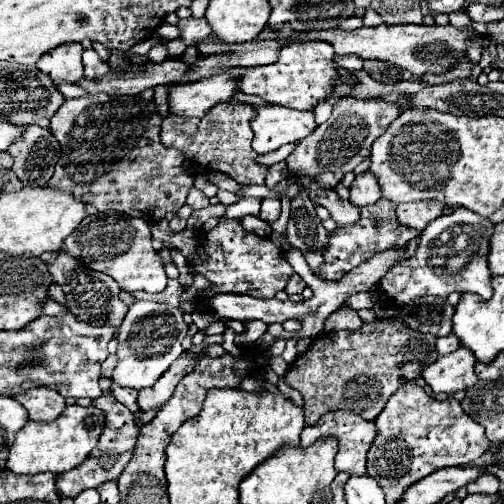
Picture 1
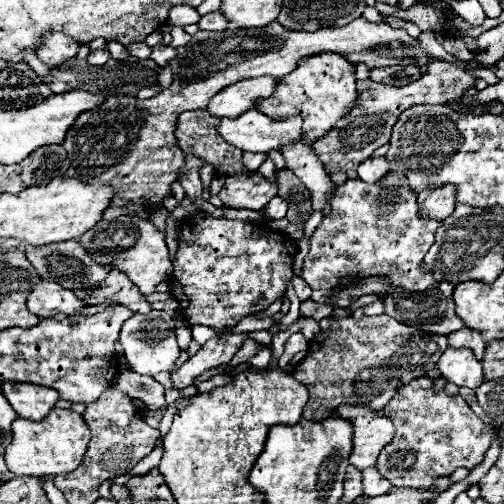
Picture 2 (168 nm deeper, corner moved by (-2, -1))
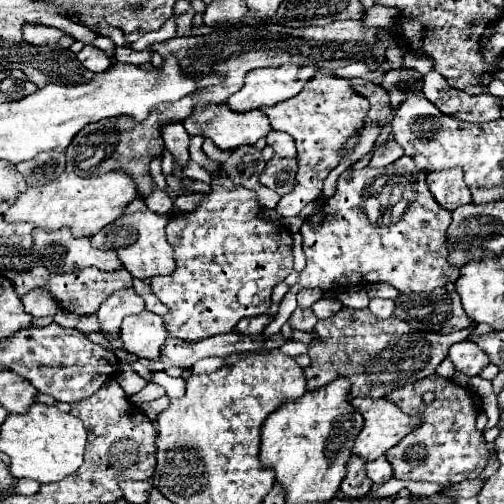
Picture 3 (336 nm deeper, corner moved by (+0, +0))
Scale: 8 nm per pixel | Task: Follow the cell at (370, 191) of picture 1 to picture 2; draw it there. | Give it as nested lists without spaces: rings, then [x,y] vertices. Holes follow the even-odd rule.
[[[370,157],[358,167],[358,177],[366,183],[378,183],[388,173],[388,161],[384,157]]]

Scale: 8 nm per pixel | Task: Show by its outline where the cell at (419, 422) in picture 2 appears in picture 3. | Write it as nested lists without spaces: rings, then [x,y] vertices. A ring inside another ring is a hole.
[[[432,374],[430,378],[406,384],[390,392],[386,398],[396,406],[400,406],[402,410],[408,410],[408,414],[418,414],[418,412],[424,414],[424,424],[386,452],[386,458],[394,468],[394,478],[446,484],[480,476],[480,472],[486,468],[486,460],[490,454],[486,450],[482,432],[476,428],[480,402],[474,390],[462,388],[454,380],[446,380],[440,378],[438,374]],[[424,392],[434,392],[434,402],[430,406],[422,404]]]

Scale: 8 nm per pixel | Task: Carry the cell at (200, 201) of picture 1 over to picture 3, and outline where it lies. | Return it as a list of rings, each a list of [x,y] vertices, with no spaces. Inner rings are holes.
[[[174,122],[174,124],[166,124],[162,128],[162,138],[164,138],[164,144],[166,148],[172,152],[174,160],[178,164],[186,164],[190,162],[190,154],[188,154],[188,142],[190,142],[190,136],[186,134],[186,130],[182,128],[180,122]]]

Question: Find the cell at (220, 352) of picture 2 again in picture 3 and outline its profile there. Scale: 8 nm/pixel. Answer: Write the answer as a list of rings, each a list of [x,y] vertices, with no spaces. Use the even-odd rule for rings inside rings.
[[[262,314],[262,316],[254,316],[254,318],[244,318],[242,322],[238,322],[236,330],[242,332],[242,334],[248,334],[248,336],[258,336],[262,334],[262,330],[274,320],[274,316],[270,314]]]

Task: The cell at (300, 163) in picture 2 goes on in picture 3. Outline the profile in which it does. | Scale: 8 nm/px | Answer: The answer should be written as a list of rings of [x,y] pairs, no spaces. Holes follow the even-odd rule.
[[[270,132],[266,136],[268,140],[268,146],[274,148],[274,152],[278,156],[296,156],[296,146],[294,146],[294,140],[286,134],[286,132]]]

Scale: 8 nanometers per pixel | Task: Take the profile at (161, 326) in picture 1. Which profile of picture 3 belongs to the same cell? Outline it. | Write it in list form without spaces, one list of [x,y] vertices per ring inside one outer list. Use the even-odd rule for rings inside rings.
[[[144,310],[136,316],[126,316],[120,326],[120,338],[130,354],[146,360],[158,360],[166,340],[166,328],[158,314]]]

